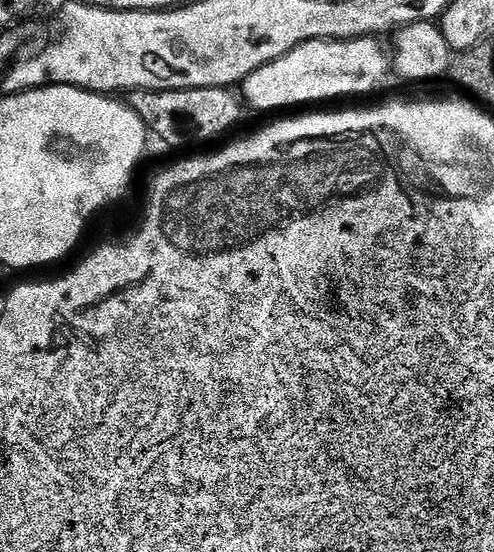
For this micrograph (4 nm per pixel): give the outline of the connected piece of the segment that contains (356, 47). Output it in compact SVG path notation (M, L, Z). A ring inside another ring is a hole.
M355 36L349 40L311 40L298 45L282 58L266 66L258 66L242 81L242 100L256 112L276 112L279 108L296 110L299 104L316 106L319 100L336 100L339 96L364 96L372 92L387 76L390 76L390 56L379 44L379 39L370 36Z

